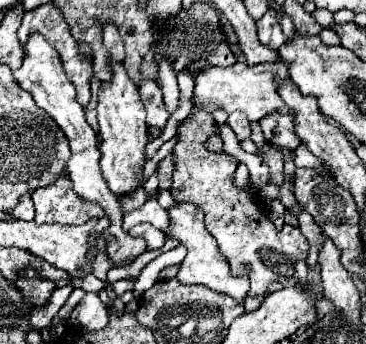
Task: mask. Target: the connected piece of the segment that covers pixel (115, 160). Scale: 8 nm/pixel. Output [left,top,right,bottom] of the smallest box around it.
[98,25,148,197]

